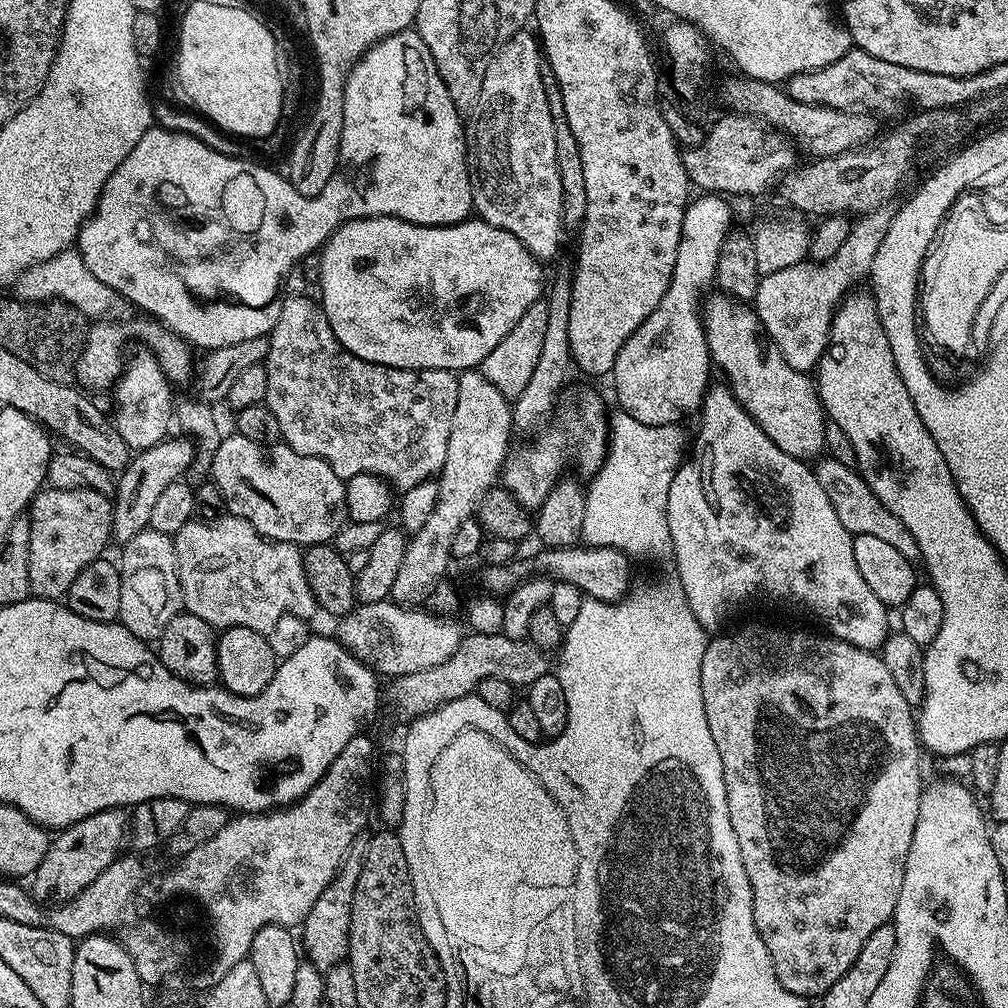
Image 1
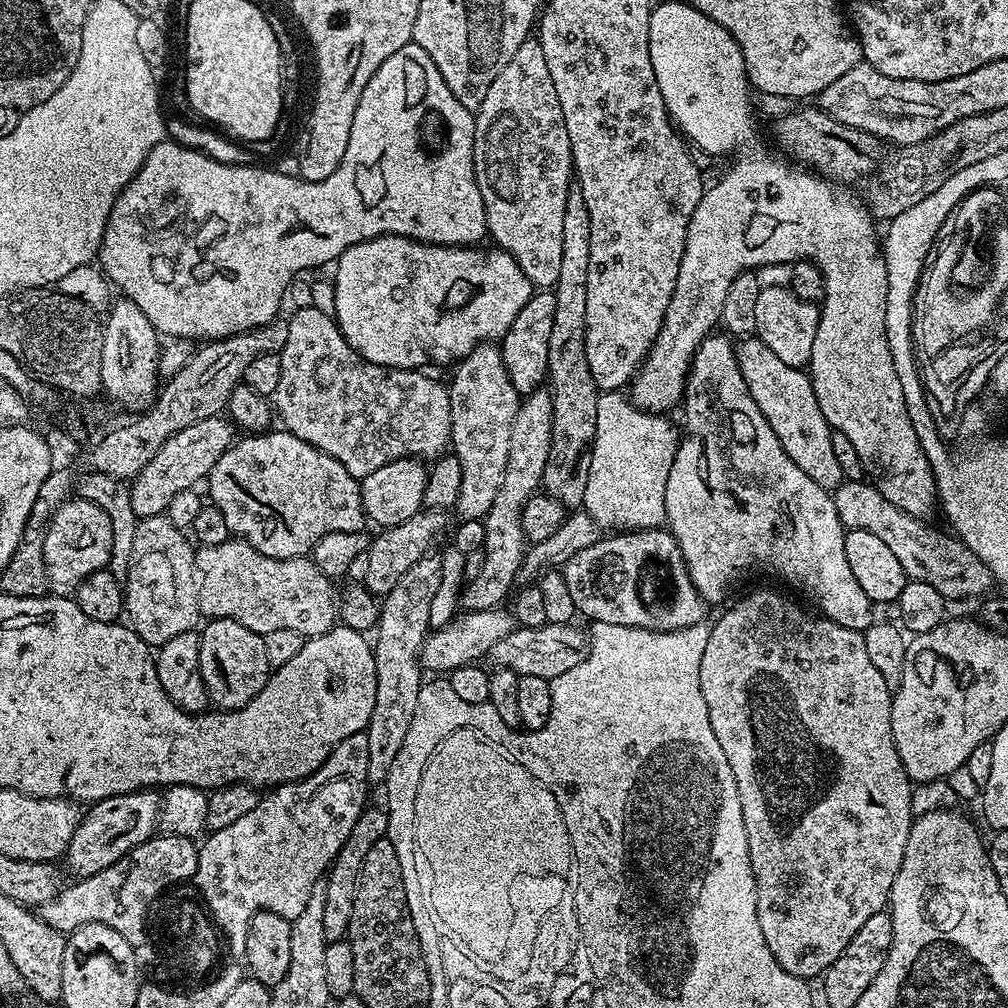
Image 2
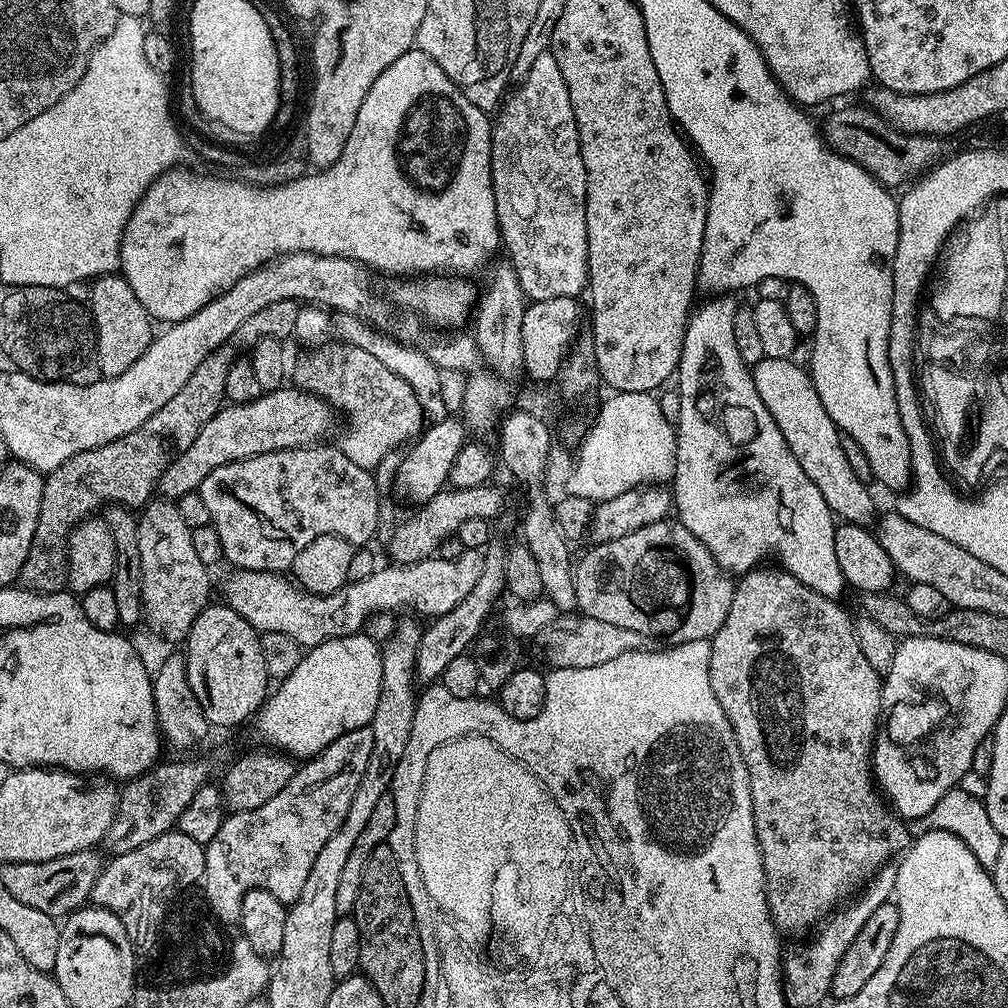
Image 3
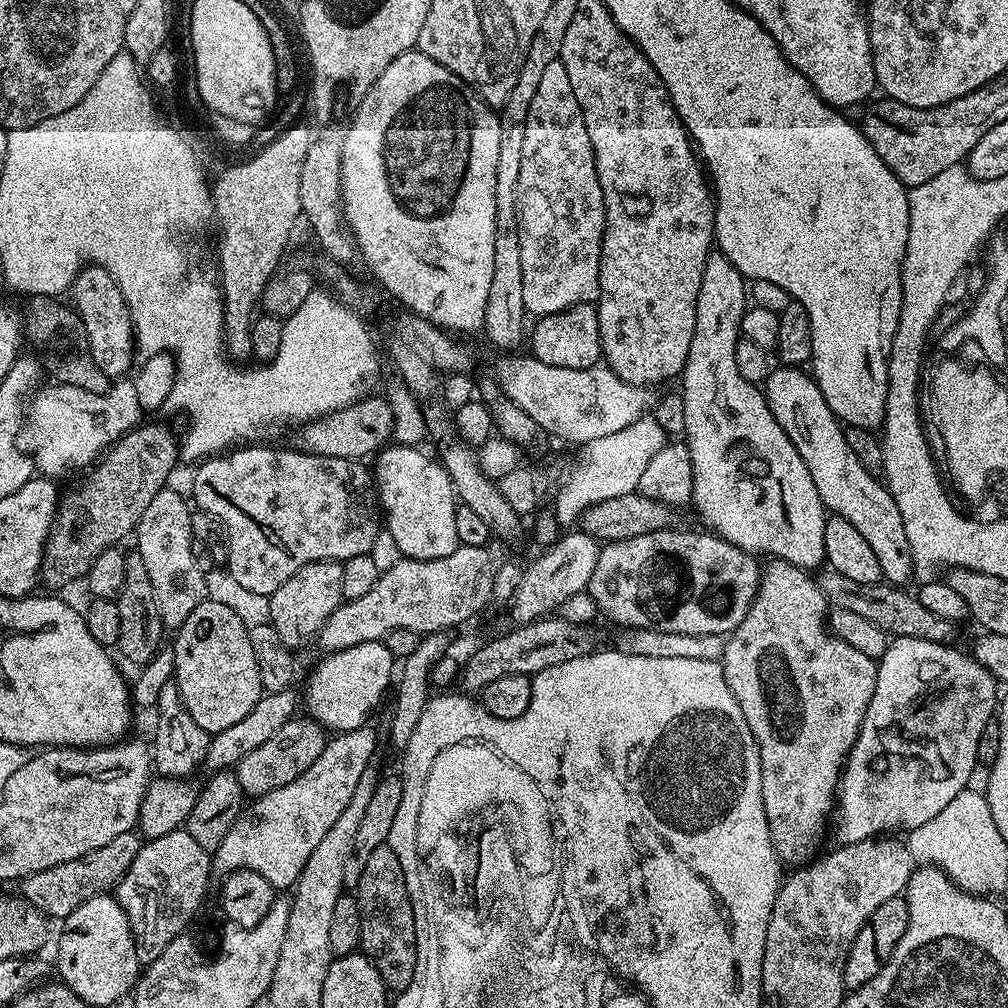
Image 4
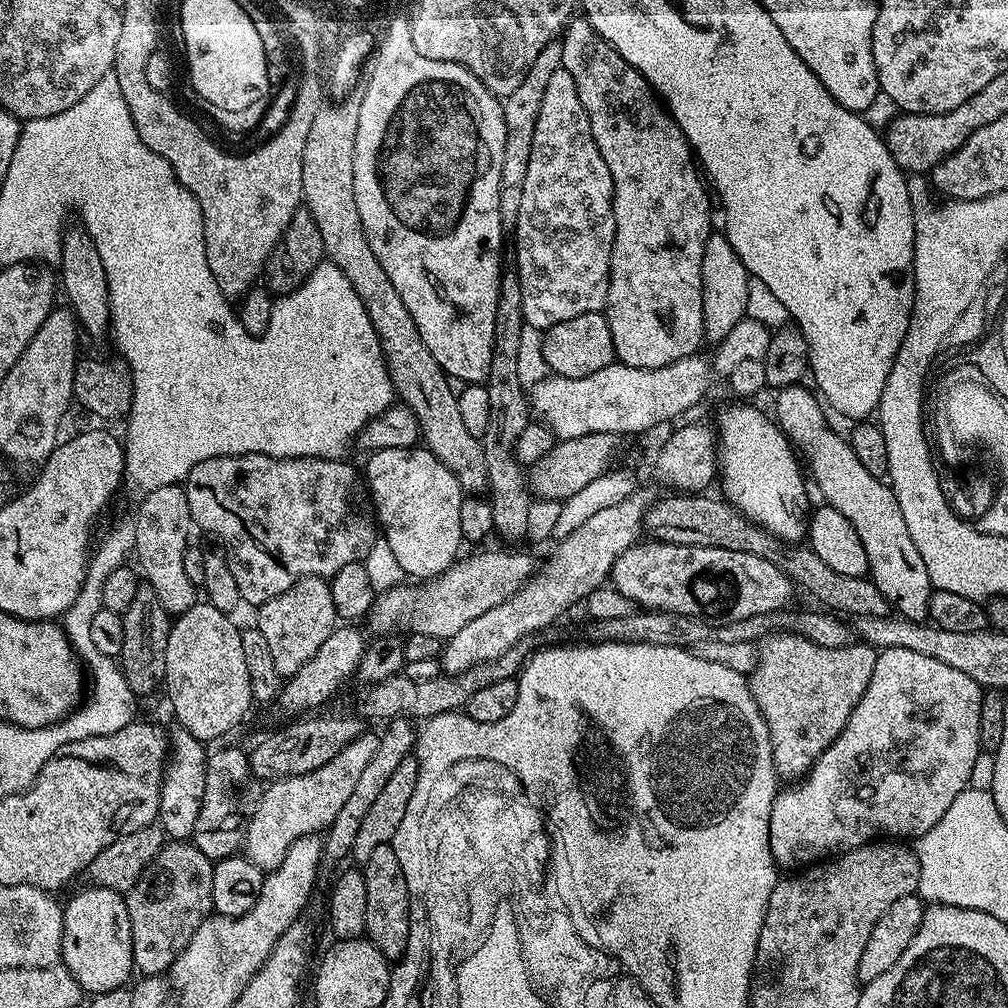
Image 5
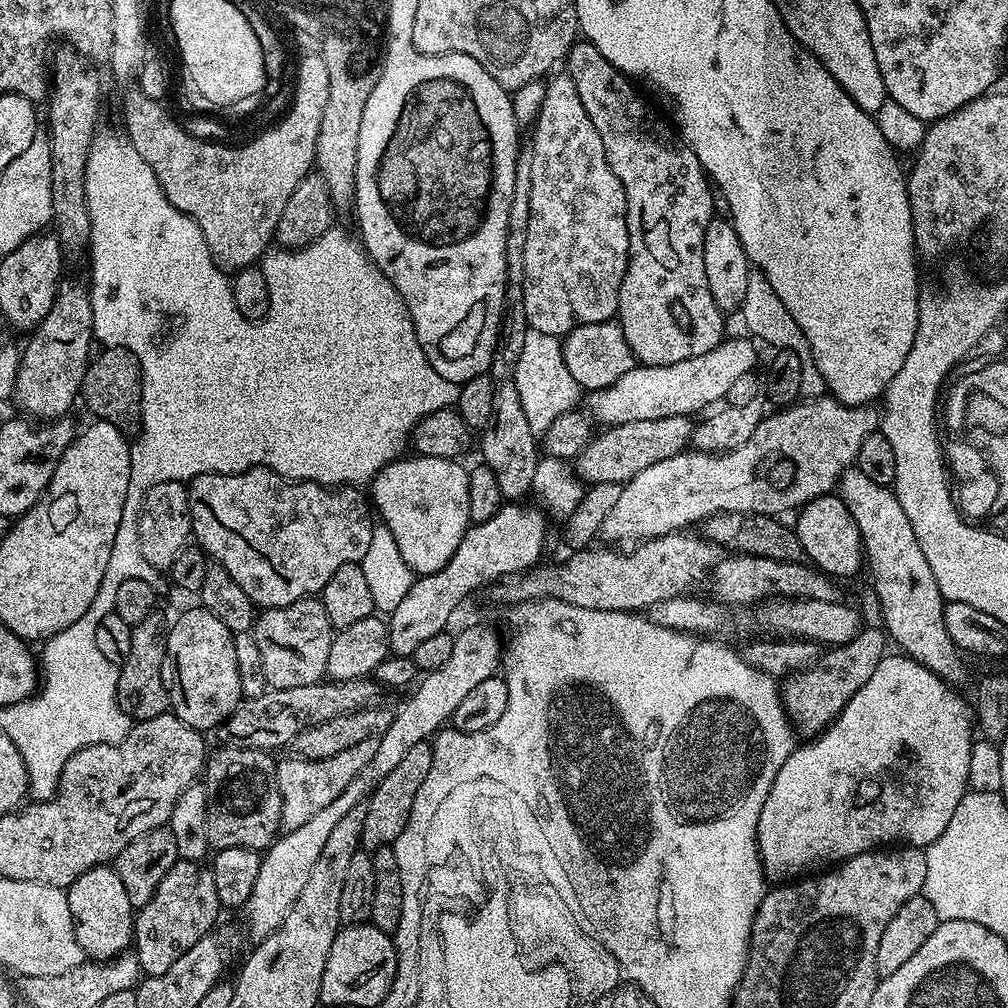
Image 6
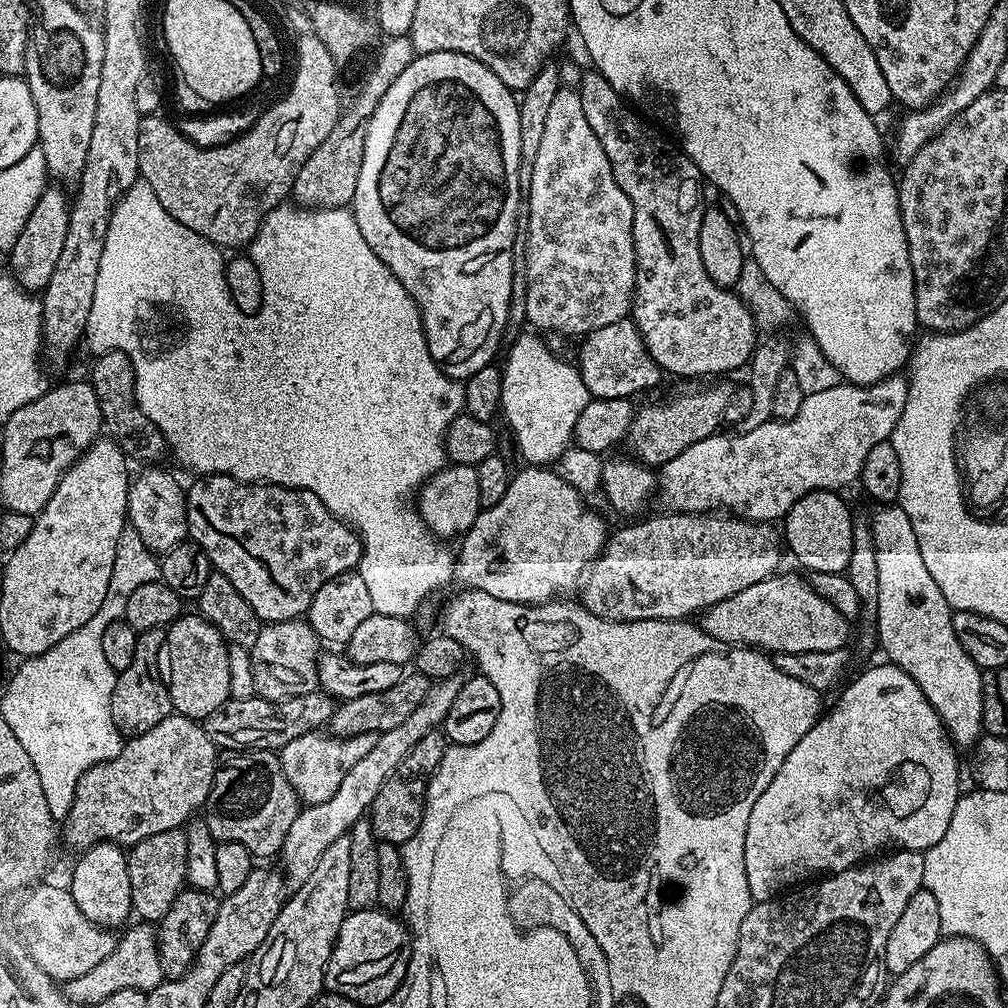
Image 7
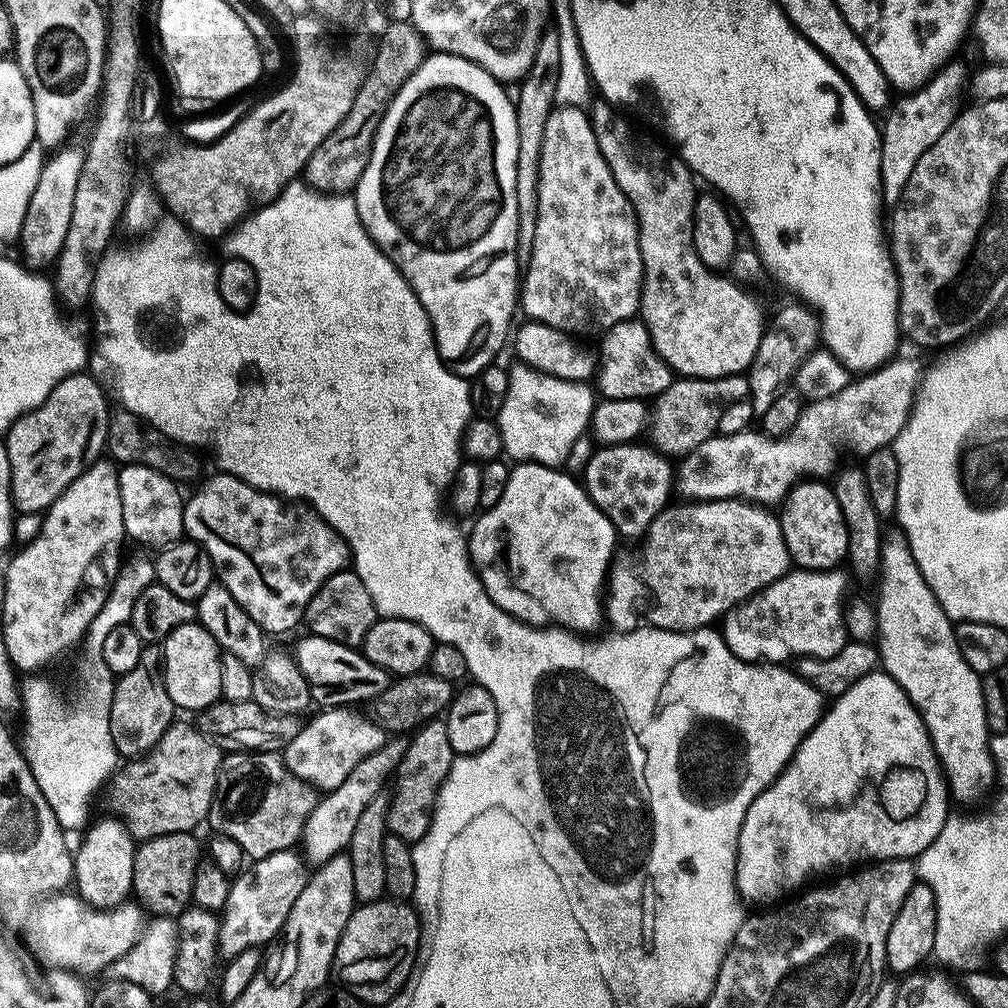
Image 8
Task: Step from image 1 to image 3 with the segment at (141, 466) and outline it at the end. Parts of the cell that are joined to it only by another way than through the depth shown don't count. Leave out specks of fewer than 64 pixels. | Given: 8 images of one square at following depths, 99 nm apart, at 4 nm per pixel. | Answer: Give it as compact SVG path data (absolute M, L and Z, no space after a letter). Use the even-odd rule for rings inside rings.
M294 386L276 388L257 398L252 403L225 405L214 418L198 430L198 438L190 442L182 454L162 474L158 492L163 499L173 502L197 491L206 474L226 466L230 462L245 460L258 454L287 448L306 448L315 445L334 426L335 409L319 396Z

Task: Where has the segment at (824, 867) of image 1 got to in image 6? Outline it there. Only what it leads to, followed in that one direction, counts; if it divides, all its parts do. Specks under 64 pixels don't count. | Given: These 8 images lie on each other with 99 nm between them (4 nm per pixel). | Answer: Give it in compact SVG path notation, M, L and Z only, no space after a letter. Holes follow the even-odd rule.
M861 627L860 632L852 641L840 647L829 647L823 653L822 665L806 668L802 672L793 672L783 681L782 699L784 710L795 731L804 738L815 738L828 725L834 723L840 716L840 711L866 686L870 674L878 667L878 662L886 654L886 633L883 627ZM785 683L785 684L784 684Z

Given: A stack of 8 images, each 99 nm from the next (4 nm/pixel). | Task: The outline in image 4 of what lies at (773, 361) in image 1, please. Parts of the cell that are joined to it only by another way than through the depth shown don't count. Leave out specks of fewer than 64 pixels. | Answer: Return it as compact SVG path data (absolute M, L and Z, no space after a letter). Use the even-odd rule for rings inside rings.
M776 366L764 379L762 391L778 426L786 430L790 442L794 442L794 450L802 454L802 462L806 462L806 470L810 470L810 478L814 478L818 498L822 498L825 509L831 515L846 518L846 522L866 538L878 558L878 566L882 566L887 583L907 585L914 573L914 561L910 538L906 538L906 526L902 526L902 514L898 514L898 506L887 487L869 474L850 450L845 425L830 410L815 379L803 367Z

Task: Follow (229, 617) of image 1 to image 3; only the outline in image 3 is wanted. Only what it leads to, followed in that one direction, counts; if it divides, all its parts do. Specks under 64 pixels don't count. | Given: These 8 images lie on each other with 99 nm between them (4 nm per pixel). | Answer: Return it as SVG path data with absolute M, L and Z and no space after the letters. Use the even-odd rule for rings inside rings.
M464 550L460 556L447 560L439 554L413 564L393 563L392 568L377 567L370 578L362 582L343 584L337 592L314 596L297 586L287 575L275 572L233 571L224 580L223 603L233 608L250 626L263 634L286 634L307 650L330 638L357 635L365 627L369 616L378 612L399 613L399 608L409 608L417 617L435 618L454 610L482 575L484 552Z

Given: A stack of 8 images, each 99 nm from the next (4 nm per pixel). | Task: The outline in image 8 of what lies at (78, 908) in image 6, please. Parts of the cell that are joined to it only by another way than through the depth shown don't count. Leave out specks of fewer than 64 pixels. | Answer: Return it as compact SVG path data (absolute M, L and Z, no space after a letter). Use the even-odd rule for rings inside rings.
M119 819L89 823L83 833L84 841L74 852L74 888L80 899L95 908L112 908L123 904L132 892L134 878L134 854L136 844L132 835Z

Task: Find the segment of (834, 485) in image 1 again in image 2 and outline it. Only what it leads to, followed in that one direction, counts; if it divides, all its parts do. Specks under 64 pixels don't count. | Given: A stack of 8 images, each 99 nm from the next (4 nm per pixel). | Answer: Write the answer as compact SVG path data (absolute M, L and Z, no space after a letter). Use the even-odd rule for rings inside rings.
M844 480L834 489L834 499L838 518L845 529L867 530L869 534L882 538L882 542L886 542L886 546L890 546L892 553L898 557L898 563L902 565L902 570L906 570L909 580L927 582L948 602L972 600L975 596L984 598L991 593L988 591L994 587L992 572L981 562L978 554L974 554L974 550L967 548L955 535L931 528L927 519L898 510L894 502L886 502L875 484L864 480Z

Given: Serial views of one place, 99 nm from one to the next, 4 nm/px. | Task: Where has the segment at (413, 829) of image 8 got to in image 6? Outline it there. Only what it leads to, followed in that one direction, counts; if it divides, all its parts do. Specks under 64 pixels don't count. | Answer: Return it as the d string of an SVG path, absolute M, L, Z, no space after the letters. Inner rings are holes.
M431 743L413 746L398 761L398 766L394 766L394 770L390 770L390 774L386 774L376 783L366 800L366 822L362 822L361 849L387 848L395 842L398 834L402 834L402 830L406 830L414 798L418 798L418 789L422 787L422 782L426 782L426 774L430 774L430 762L434 762L436 755Z

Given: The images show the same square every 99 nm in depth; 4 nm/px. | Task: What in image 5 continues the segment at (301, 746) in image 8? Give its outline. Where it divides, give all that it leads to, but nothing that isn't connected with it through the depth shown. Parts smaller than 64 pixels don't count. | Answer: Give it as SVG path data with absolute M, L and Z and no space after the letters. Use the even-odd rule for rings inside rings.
M365 730L360 733L358 738L354 738L354 742L350 742L350 746L346 746L346 750L342 750L342 754L330 758L330 762L326 762L326 766L318 766L318 770L310 770L310 774L298 774L290 778L271 781L261 791L258 810L254 810L254 818L250 822L248 833L244 835L243 855L247 856L248 860L254 862L254 866L258 866L261 870L271 870L282 866L282 862L286 858L290 846L294 846L294 842L327 830L334 822L334 818L338 818L338 810L342 810L342 806L349 800L350 793L354 791L354 786L358 783L362 770L370 763L370 758L374 758L374 753L378 751L379 741L379 735L375 731L372 733L371 730Z

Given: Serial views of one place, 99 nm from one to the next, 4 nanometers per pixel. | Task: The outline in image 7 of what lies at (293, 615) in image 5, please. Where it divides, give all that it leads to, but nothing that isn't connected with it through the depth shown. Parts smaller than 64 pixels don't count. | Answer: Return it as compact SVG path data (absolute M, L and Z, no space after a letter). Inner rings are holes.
M307 619L265 623L258 634L258 642L254 642L250 651L256 695L263 700L285 700L317 691L316 665L322 652L322 641L314 634Z

